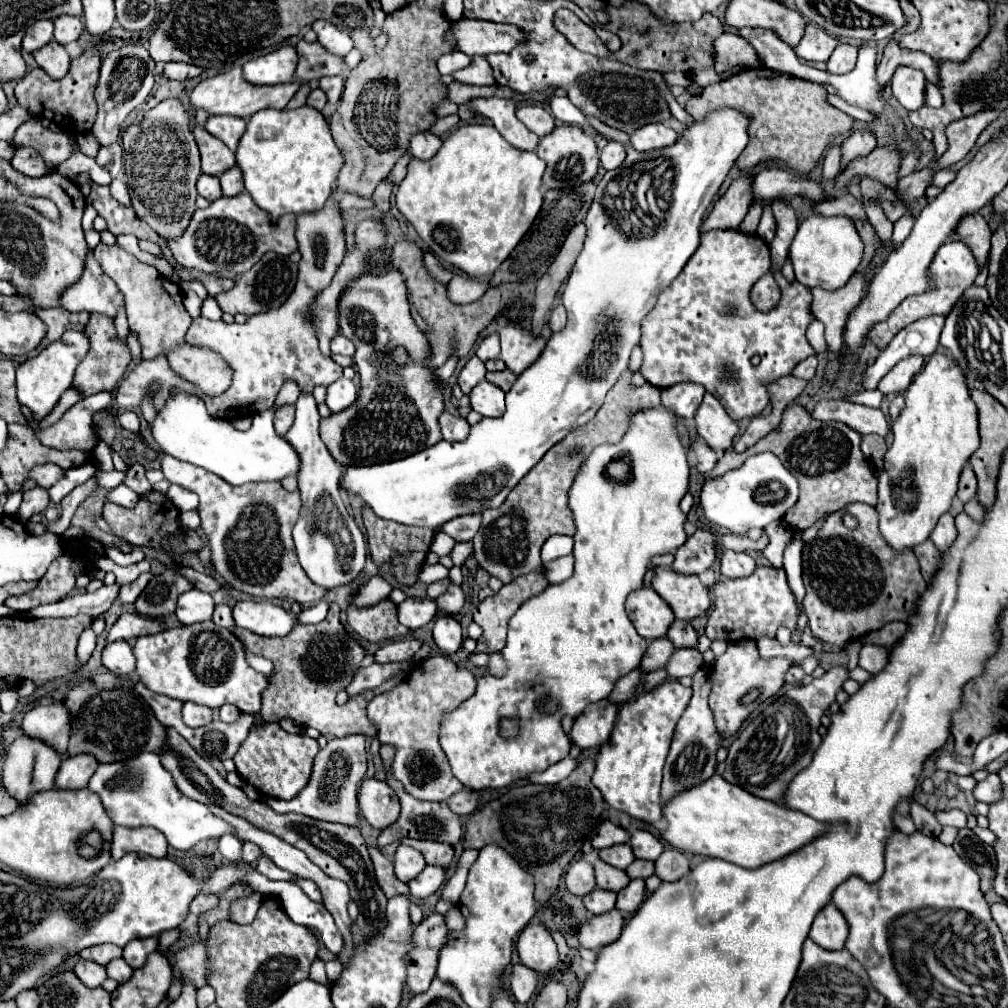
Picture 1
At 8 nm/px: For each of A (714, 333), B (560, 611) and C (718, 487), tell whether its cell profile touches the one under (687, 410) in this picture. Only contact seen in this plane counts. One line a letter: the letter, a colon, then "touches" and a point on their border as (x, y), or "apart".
A: touches (686, 381)
B: touches (669, 409)
C: apart

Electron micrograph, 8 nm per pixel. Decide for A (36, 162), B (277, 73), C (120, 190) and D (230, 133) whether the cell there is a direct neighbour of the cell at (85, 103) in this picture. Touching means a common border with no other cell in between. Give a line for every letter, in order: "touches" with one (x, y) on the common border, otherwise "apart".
A: apart
B: apart
C: apart
D: apart

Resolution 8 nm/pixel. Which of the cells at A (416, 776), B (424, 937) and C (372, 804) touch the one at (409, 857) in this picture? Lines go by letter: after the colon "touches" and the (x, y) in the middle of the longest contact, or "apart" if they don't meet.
A: apart
B: apart
C: apart

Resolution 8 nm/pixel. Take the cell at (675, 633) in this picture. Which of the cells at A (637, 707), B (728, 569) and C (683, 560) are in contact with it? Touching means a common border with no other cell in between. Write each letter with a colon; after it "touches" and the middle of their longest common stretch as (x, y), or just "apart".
A: apart
B: apart
C: apart

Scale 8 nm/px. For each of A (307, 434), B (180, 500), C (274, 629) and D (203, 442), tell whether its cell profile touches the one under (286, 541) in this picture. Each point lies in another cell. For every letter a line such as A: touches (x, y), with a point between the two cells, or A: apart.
A: touches (295, 548)
B: touches (188, 489)
C: touches (266, 598)
D: touches (215, 473)

